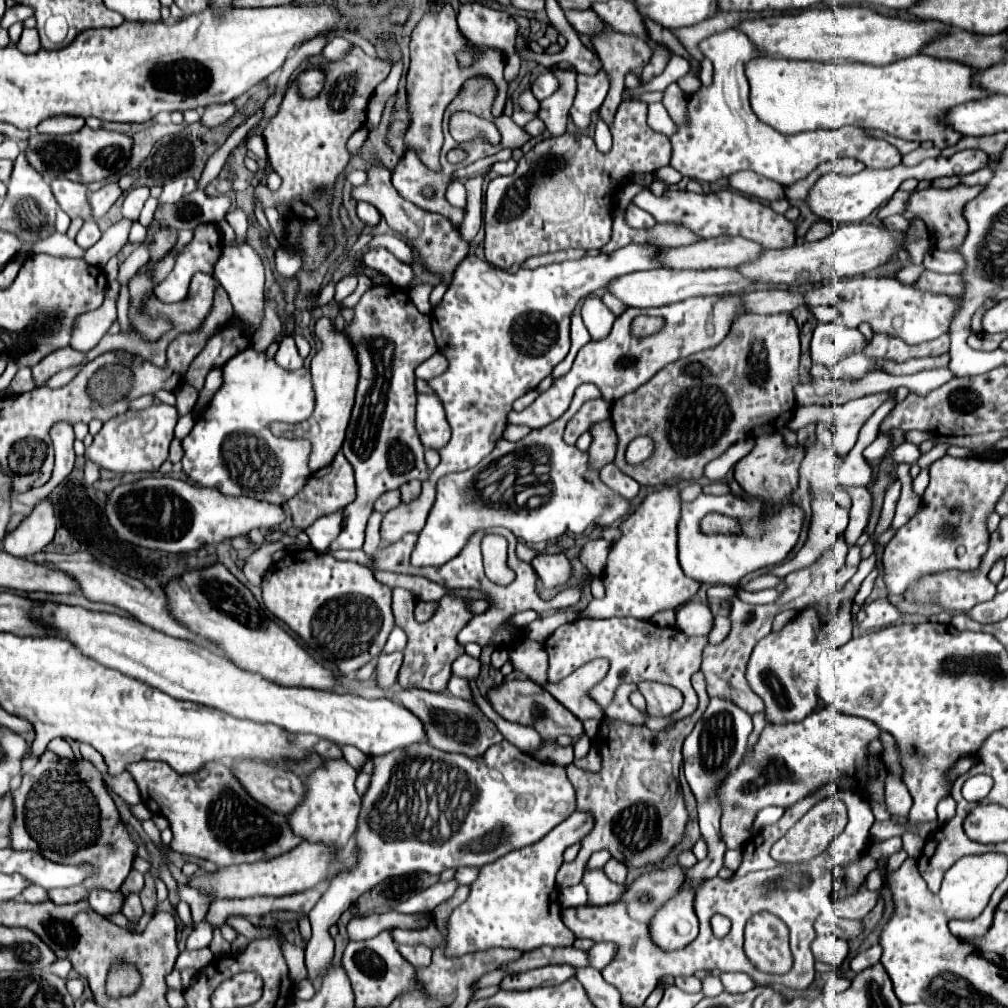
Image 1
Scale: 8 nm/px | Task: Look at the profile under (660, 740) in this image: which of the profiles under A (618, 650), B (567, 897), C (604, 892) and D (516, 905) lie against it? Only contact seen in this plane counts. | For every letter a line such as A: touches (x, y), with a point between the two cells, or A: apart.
A: touches (696, 696)
B: touches (569, 886)
C: touches (582, 875)
D: touches (593, 817)

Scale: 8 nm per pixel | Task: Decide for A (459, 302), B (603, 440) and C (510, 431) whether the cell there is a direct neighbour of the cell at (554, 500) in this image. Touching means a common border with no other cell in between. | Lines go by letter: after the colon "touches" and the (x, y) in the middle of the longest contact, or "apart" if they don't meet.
A: touches (453, 472)
B: touches (588, 465)
C: touches (516, 440)

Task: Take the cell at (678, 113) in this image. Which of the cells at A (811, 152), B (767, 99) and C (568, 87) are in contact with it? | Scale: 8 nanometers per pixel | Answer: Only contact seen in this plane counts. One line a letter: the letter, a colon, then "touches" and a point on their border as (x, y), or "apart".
A: touches (686, 114)
B: apart
C: apart

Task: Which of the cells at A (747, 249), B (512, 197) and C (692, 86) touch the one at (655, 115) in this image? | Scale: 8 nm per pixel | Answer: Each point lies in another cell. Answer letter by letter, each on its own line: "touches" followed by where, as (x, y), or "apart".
A: apart
B: touches (652, 128)
C: apart

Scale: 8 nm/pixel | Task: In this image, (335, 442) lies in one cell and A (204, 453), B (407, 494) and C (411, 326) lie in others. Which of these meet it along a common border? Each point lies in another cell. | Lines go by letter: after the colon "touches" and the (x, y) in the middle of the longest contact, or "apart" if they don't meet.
A: touches (298, 423)
B: apart
C: touches (356, 385)

